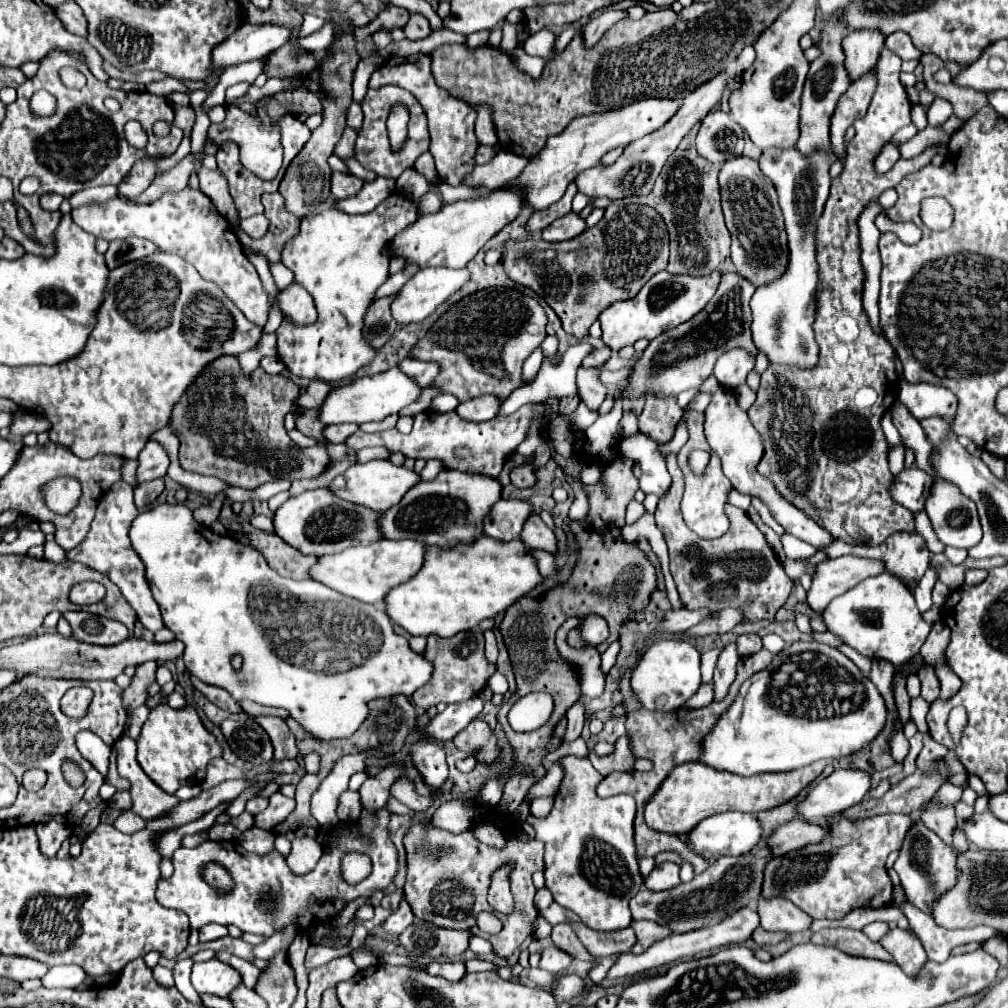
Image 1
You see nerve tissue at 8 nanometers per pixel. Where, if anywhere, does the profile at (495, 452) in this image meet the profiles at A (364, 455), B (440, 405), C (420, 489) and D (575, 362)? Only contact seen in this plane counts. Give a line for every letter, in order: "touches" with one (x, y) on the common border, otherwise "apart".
A: touches (375, 446)
B: touches (442, 412)
C: touches (472, 473)
D: touches (522, 405)

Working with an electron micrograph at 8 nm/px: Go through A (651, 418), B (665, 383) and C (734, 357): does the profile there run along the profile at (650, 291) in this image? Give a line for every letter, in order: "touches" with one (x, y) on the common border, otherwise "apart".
A: apart
B: touches (694, 315)
C: apart

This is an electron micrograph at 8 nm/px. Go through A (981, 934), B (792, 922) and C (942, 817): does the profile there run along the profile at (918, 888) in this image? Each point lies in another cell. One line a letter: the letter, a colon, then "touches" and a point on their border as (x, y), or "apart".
A: touches (918, 907)
B: apart
C: touches (934, 832)

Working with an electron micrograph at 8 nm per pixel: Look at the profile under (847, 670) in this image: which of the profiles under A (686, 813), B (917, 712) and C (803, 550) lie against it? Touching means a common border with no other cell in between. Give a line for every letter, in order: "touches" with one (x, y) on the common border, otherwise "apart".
A: touches (757, 773)
B: apart
C: apart

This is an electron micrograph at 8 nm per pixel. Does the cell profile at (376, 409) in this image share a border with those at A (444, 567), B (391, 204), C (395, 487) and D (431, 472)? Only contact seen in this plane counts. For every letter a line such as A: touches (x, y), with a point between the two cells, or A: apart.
A: apart
B: touches (344, 381)
C: apart
D: apart

